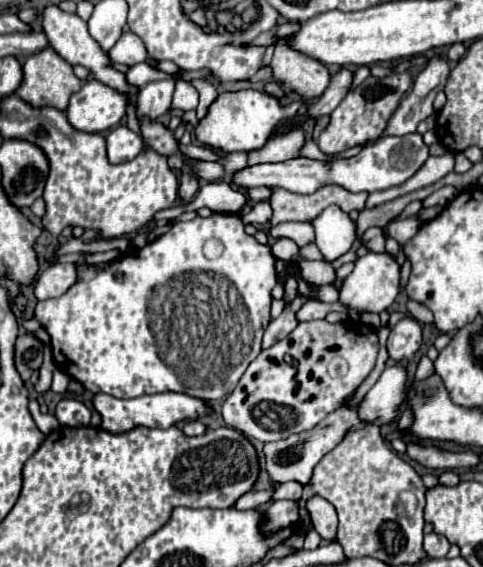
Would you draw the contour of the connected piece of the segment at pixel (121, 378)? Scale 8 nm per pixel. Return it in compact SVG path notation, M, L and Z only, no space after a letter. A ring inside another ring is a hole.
M212 214L208 218L196 216L194 220L188 222L176 222L164 236L160 236L154 242L148 242L144 248L136 250L134 254L116 258L114 262L106 266L94 266L94 264L84 264L76 262L76 282L60 296L60 298L50 298L44 302L38 302L34 308L34 318L44 326L44 330L50 336L52 344L52 356L54 364L58 370L66 372L70 378L78 380L86 390L90 392L104 392L114 398L138 398L142 394L156 394L156 392L182 392L200 400L218 400L226 398L248 364L260 354L260 342L264 328L270 322L270 302L272 302L272 288L276 286L276 272L274 272L274 256L270 252L270 246L262 246L254 236L248 236L244 232L244 224L240 216L236 214ZM216 242L214 252L206 252L206 244Z

